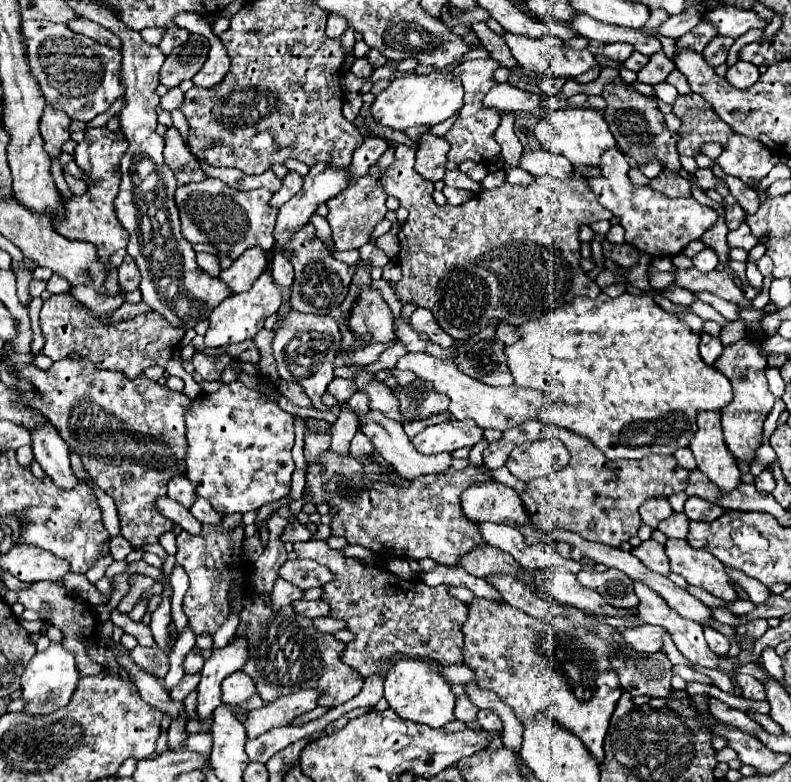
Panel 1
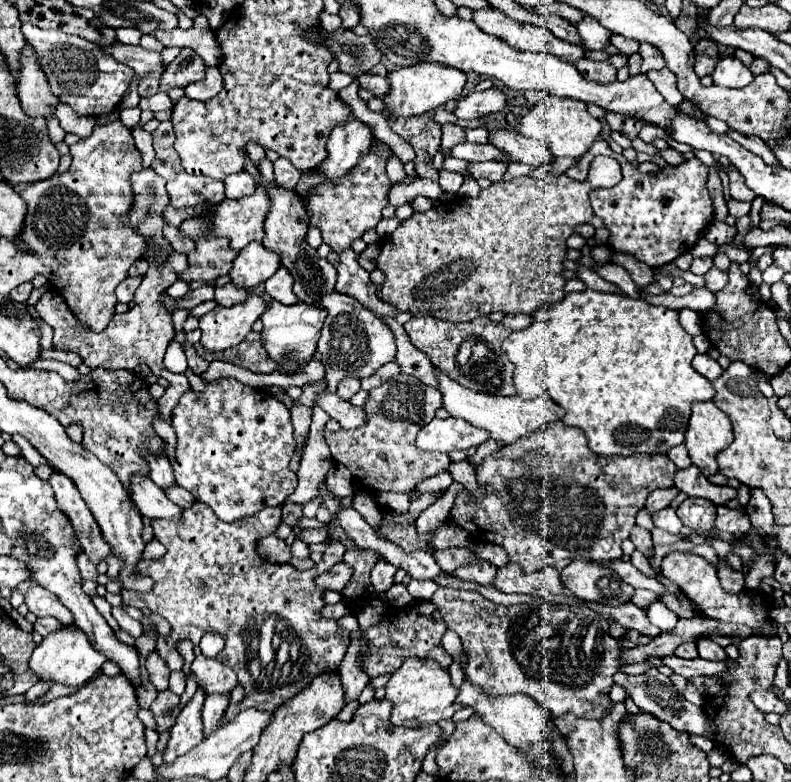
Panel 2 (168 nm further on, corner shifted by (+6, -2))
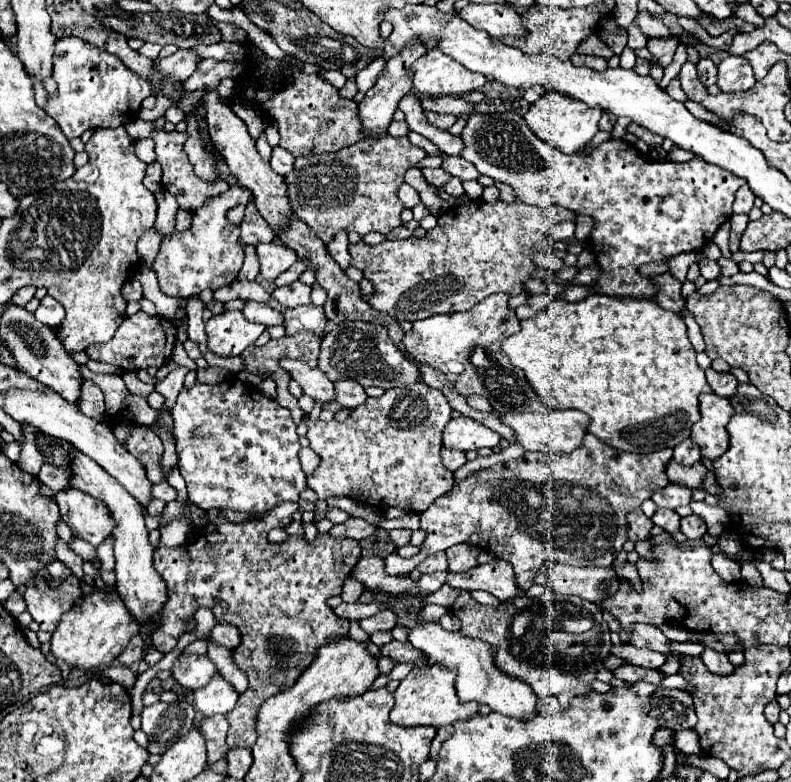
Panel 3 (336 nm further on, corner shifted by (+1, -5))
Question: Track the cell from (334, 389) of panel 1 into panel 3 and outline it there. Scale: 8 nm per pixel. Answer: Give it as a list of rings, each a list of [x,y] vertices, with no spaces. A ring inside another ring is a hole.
[[[344,379],[344,381],[338,381],[334,383],[336,385],[336,395],[338,395],[338,403],[348,407],[348,409],[354,409],[358,405],[362,405],[366,401],[366,391],[362,385],[354,383],[352,379]]]

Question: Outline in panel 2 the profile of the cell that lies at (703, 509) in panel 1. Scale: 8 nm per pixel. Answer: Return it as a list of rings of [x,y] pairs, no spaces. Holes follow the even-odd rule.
[[[687,498],[677,508],[677,516],[681,518],[681,522],[687,528],[699,532],[707,532],[715,526],[715,514],[717,514],[717,506],[705,498]]]

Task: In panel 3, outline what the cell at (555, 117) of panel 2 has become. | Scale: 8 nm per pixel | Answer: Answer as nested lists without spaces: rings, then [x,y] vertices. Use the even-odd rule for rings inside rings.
[[[546,91],[540,101],[536,101],[528,113],[524,115],[528,127],[532,133],[542,137],[546,143],[558,147],[562,153],[578,153],[582,147],[586,147],[592,137],[600,131],[598,121],[602,117],[602,111],[598,107],[586,107],[586,103],[578,103],[576,99],[566,99],[564,95],[558,95],[558,91]]]

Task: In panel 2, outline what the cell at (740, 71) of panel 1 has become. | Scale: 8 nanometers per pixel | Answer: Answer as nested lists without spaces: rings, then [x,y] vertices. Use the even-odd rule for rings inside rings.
[[[725,56],[717,62],[713,74],[713,84],[717,86],[727,86],[727,88],[745,88],[751,80],[753,74],[749,72],[749,68],[737,60],[735,56]]]

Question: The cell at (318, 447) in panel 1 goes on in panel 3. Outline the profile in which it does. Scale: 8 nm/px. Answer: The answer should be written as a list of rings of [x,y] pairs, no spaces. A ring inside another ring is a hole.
[[[310,303],[310,305],[294,307],[294,309],[282,309],[282,317],[284,317],[286,335],[296,335],[302,331],[310,331],[314,335],[324,335],[326,315],[324,315],[322,307],[316,307]]]

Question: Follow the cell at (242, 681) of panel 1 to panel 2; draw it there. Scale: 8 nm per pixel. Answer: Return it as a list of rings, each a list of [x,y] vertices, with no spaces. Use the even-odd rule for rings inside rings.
[[[203,654],[195,656],[191,664],[191,674],[207,694],[227,694],[237,686],[237,676],[225,664]]]

